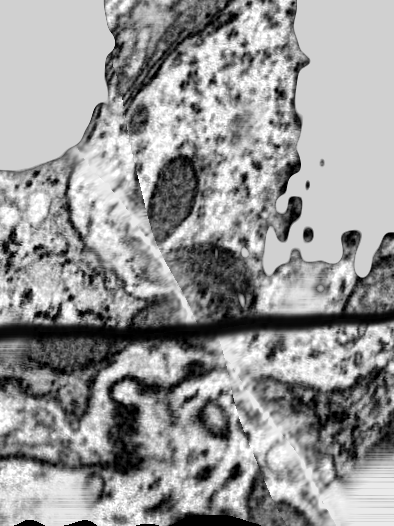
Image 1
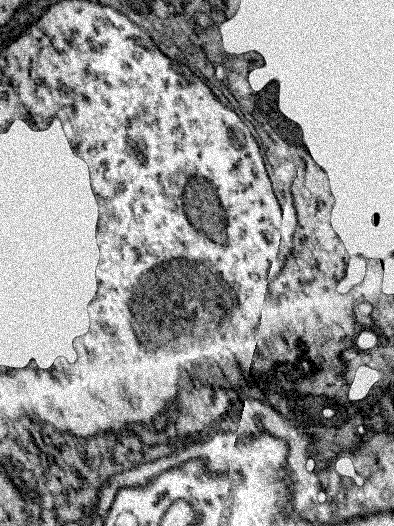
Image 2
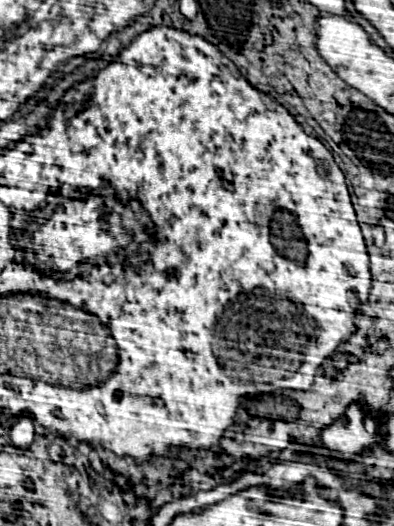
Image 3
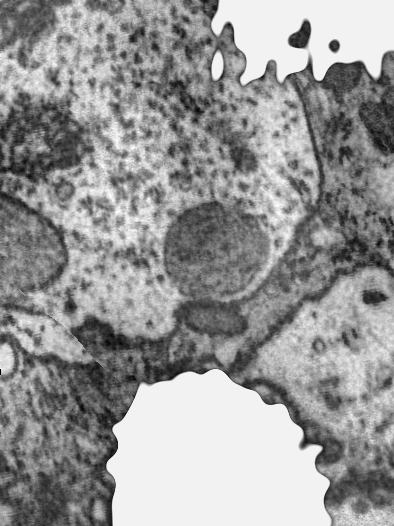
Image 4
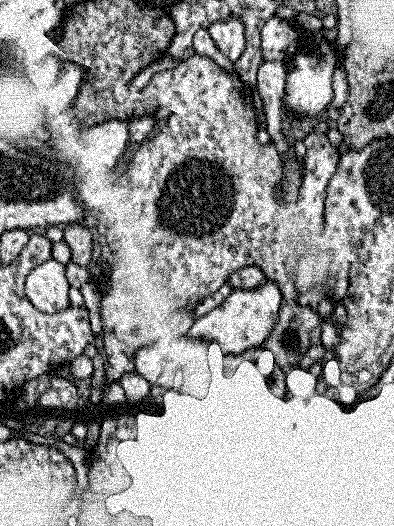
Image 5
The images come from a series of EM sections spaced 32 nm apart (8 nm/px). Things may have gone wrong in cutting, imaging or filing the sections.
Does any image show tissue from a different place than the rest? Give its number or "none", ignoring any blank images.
5

